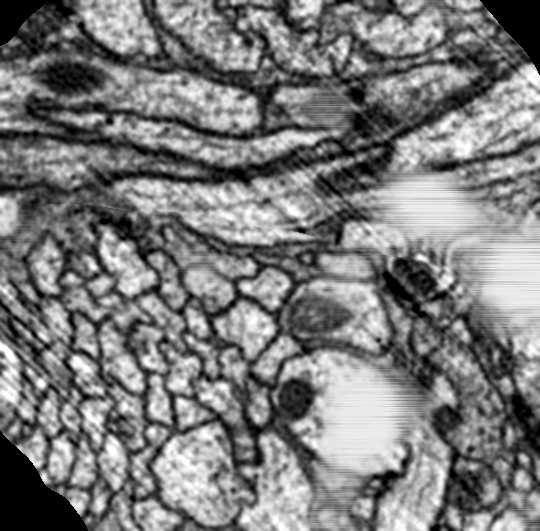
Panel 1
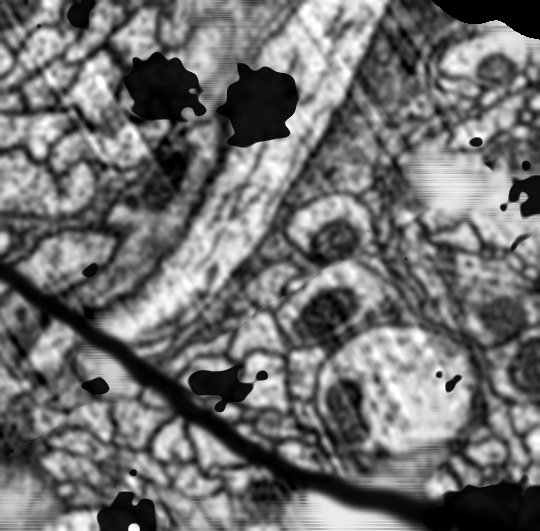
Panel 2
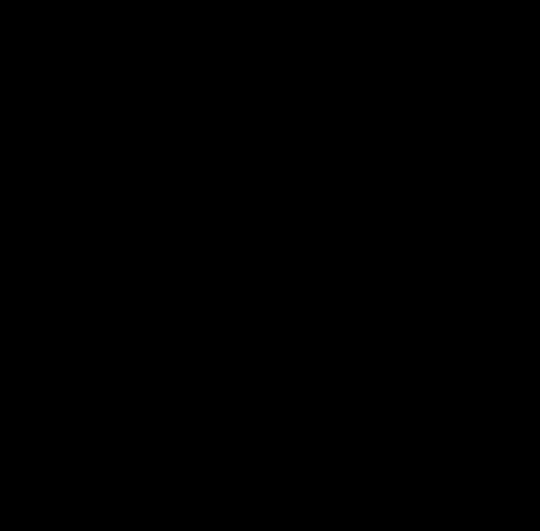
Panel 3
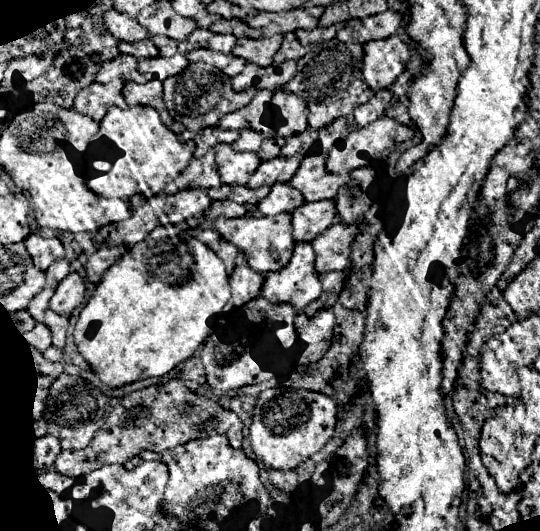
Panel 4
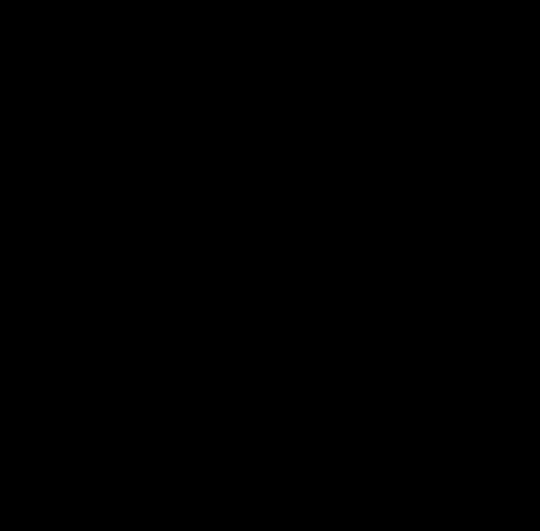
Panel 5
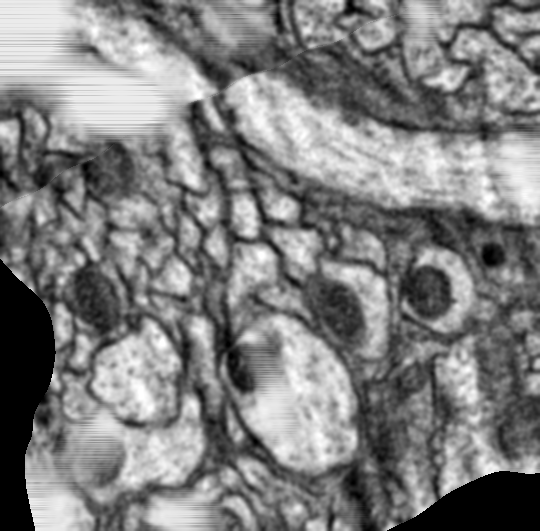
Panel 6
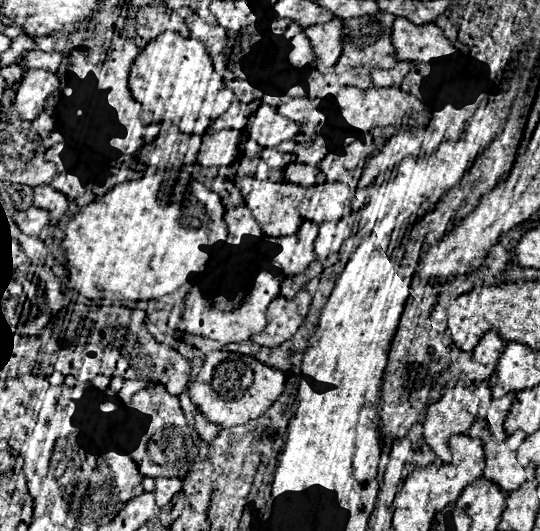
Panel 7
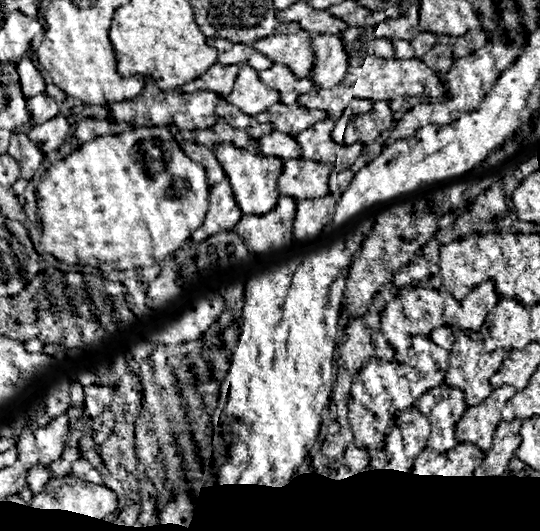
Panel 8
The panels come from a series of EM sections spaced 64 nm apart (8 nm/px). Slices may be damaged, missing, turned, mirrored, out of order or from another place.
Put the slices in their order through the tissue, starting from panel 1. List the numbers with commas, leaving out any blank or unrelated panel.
1, 2, 7, 8, 6, 4

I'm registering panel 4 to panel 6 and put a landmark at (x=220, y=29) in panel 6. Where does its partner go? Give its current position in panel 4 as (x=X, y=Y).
(x=522, y=181)

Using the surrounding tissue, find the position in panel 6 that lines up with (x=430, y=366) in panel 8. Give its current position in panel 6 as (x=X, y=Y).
(x=478, y=41)

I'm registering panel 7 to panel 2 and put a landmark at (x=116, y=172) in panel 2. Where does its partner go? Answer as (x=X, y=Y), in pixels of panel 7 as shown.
(x=460, y=386)

